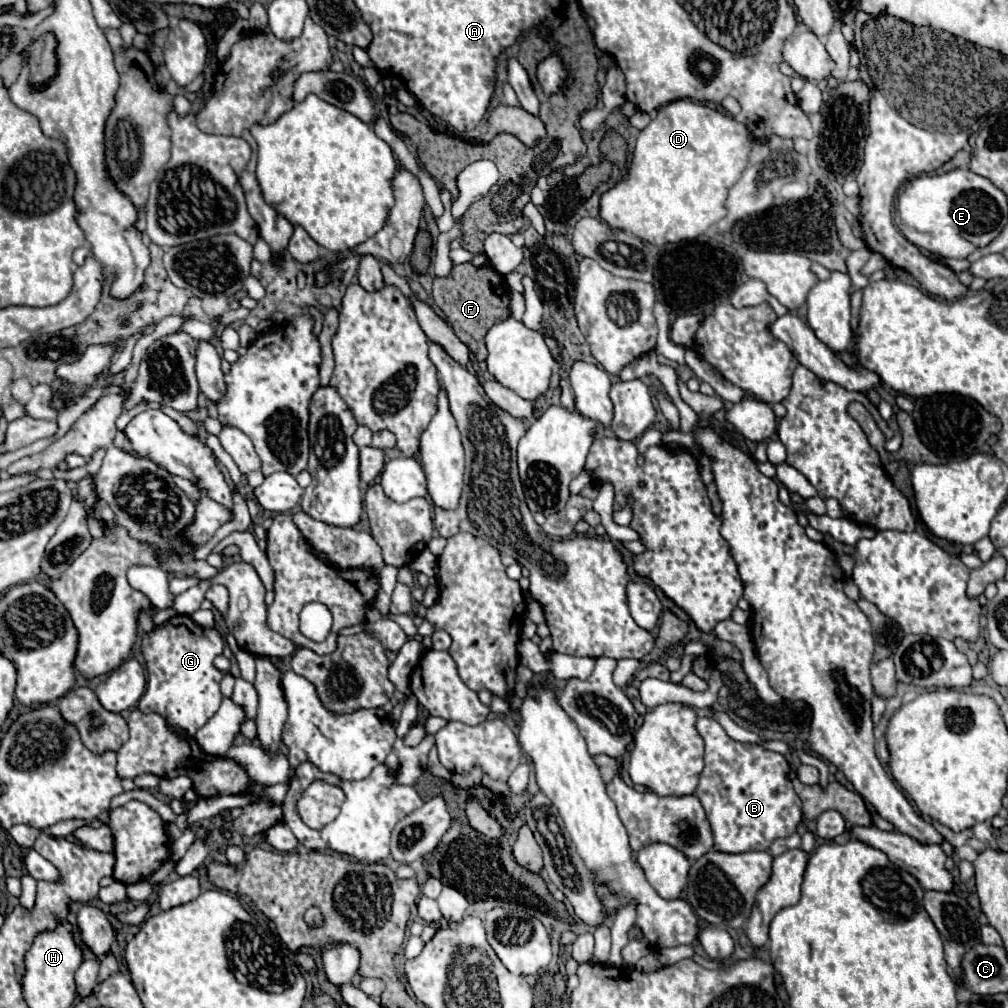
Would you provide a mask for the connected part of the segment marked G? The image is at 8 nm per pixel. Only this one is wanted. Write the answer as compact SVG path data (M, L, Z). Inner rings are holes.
M179 614L179 626L165 622L141 636L141 654L147 664L147 690L139 700L141 712L157 712L167 718L173 728L187 730L193 736L219 710L223 700L219 682L223 672L213 666L217 654L223 652L225 640L215 628L201 628L191 616Z

